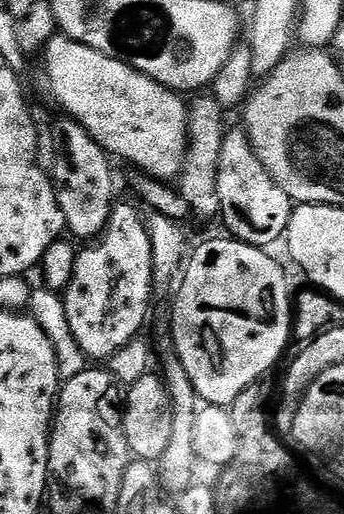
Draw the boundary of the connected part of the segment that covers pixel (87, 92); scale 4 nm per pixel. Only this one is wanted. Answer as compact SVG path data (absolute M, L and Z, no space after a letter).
M56 32L47 41L41 51L42 58L47 86L51 89L56 104L63 109L60 111L68 118L76 118L108 155L132 162L136 171L148 174L150 178L155 178L159 182L170 183L178 179L187 155L189 106L186 101L183 103L179 99L182 97L176 91L168 86L162 86L160 82L145 76L139 70L134 70L127 62L122 62L119 58L110 58L108 54L97 52L77 40L68 38L62 32Z

